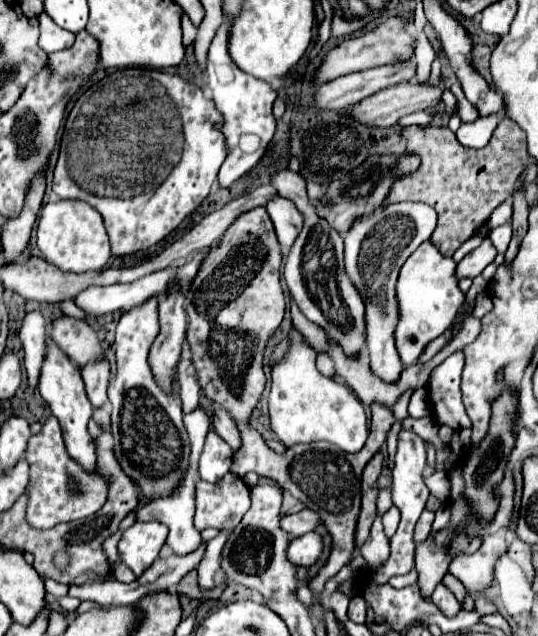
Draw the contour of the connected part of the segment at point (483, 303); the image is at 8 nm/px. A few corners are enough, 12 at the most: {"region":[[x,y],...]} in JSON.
{"region":[[486,292],[476,296],[474,316],[482,318],[492,310],[492,300]]}

